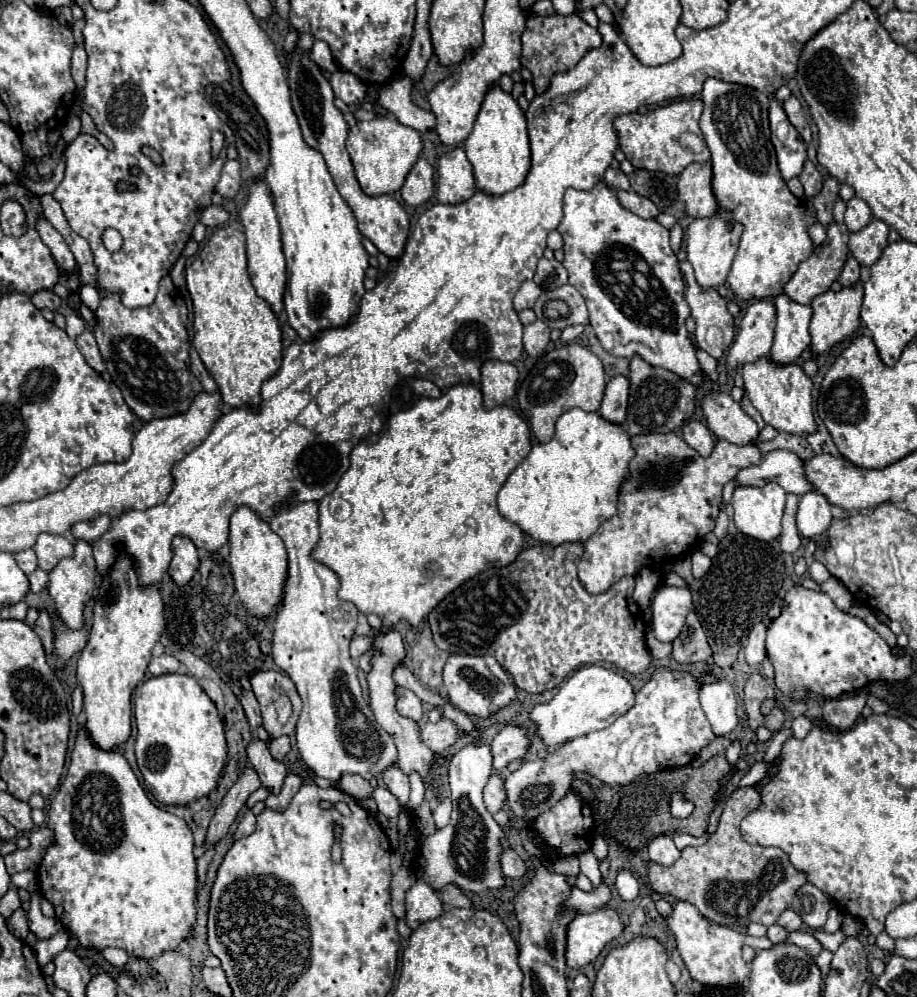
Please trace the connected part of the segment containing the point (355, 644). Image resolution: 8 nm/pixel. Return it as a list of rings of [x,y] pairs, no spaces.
[[[355,636],[351,640],[351,656],[357,660],[361,654],[365,654],[369,644],[371,644],[371,636]]]

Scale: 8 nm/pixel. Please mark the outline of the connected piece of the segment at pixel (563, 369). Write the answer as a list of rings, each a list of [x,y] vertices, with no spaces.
[[[567,344],[551,352],[545,352],[529,370],[527,378],[521,382],[517,390],[519,412],[529,422],[535,438],[539,442],[547,442],[555,434],[555,422],[563,412],[571,408],[581,408],[585,412],[599,410],[605,384],[607,376],[601,360],[579,344]]]

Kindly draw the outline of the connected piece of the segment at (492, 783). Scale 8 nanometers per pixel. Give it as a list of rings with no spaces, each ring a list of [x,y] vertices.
[[[493,774],[483,790],[483,798],[485,798],[485,806],[491,814],[499,812],[503,806],[505,806],[505,800],[507,800],[507,794],[505,794],[505,786],[503,786],[503,780]]]

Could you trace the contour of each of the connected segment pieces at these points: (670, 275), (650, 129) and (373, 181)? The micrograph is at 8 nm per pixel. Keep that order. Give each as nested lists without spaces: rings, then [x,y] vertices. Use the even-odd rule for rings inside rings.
[[[605,182],[595,184],[587,192],[569,188],[563,202],[565,214],[557,226],[559,234],[563,236],[563,266],[569,272],[569,284],[575,286],[587,302],[591,326],[601,346],[613,356],[633,358],[637,354],[651,366],[667,368],[695,386],[701,384],[703,372],[685,328],[685,318],[689,316],[685,302],[685,280],[679,270],[679,260],[669,246],[669,230],[657,220],[639,218],[631,210],[623,208],[615,190]]]
[[[699,98],[679,100],[647,114],[627,114],[615,120],[619,132],[619,148],[635,168],[647,168],[655,172],[667,172],[671,176],[681,174],[693,162],[707,162],[711,158],[709,148],[699,130],[699,116],[703,102]]]
[[[393,118],[361,120],[357,122],[357,126],[349,130],[349,138],[347,138],[347,152],[353,160],[357,180],[363,192],[367,192],[369,196],[397,192],[403,186],[411,166],[417,162],[421,150],[423,144],[419,132],[409,126],[403,126]]]

